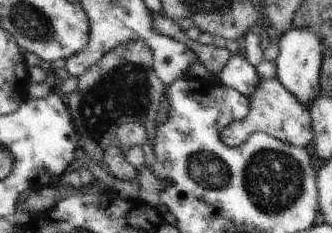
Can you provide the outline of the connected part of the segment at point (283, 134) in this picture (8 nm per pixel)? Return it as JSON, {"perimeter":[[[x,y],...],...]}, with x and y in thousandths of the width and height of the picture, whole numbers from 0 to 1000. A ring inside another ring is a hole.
{"perimeter":[[[831,330],[780,348],[771,391],[744,416],[753,446],[744,498],[726,515],[705,515],[666,562],[663,597],[672,618],[687,631],[723,631],[759,575],[795,571],[855,614],[931,639],[946,597],[931,464],[913,455],[895,416],[864,391]]]}

